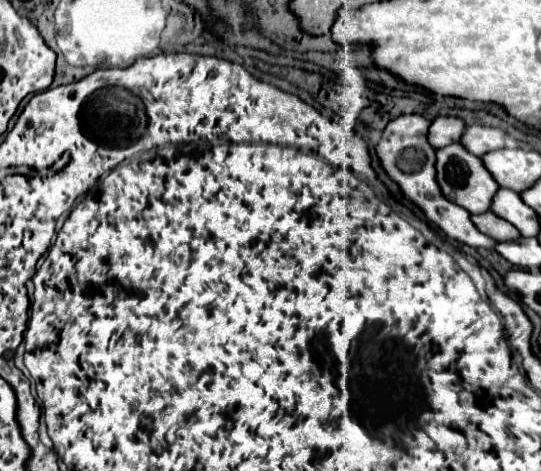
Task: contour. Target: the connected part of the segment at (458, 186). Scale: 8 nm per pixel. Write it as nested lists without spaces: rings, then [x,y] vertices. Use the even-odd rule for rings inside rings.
[[[458,142],[436,150],[436,182],[438,182],[444,198],[466,208],[470,214],[486,212],[492,204],[492,196],[500,188],[500,186],[496,186],[496,180],[492,178],[492,174],[484,168],[482,160],[478,156],[466,152]]]

